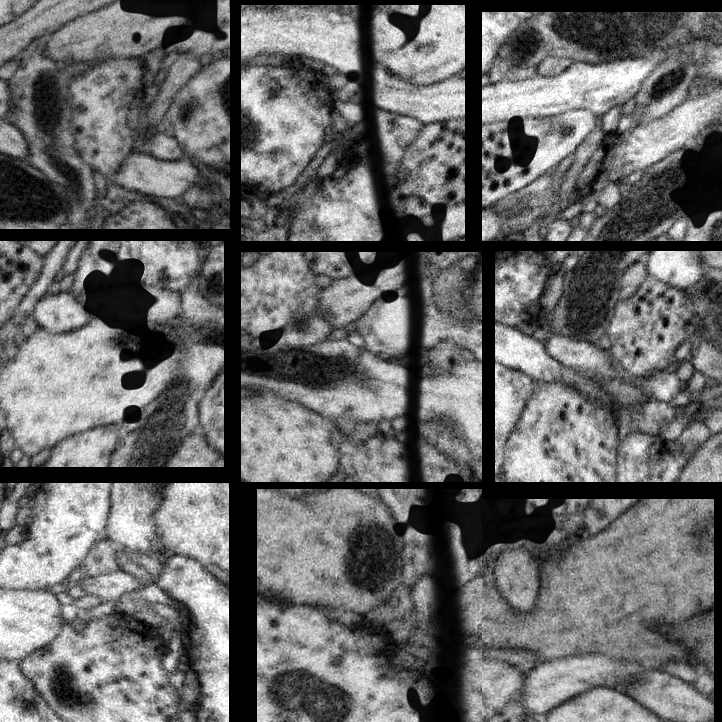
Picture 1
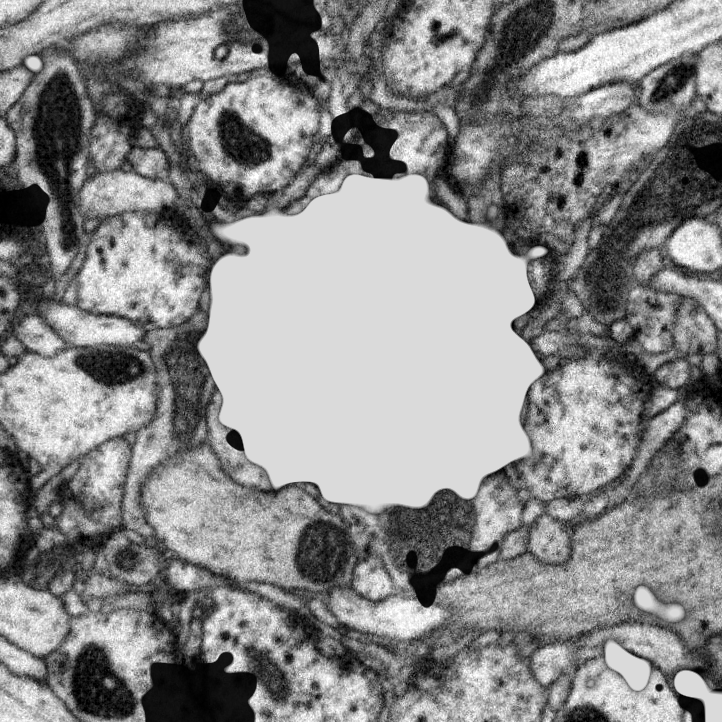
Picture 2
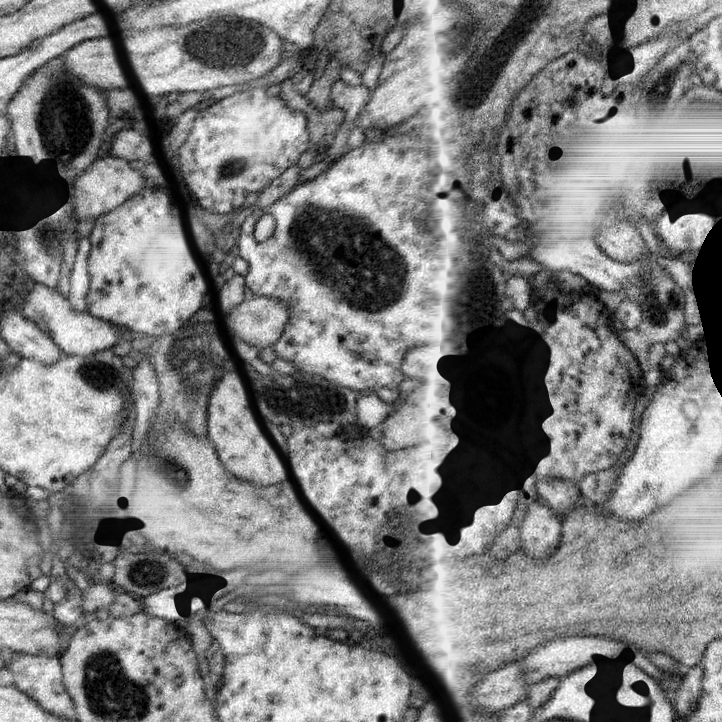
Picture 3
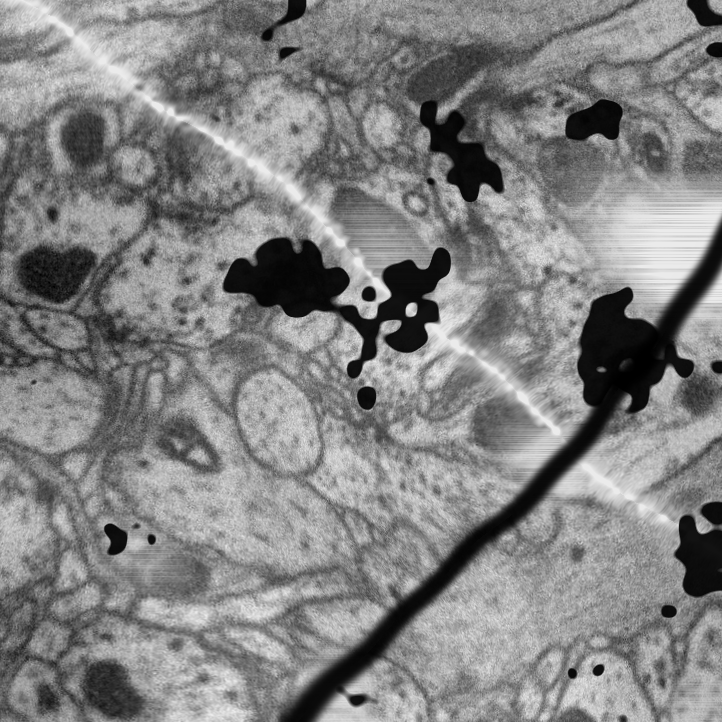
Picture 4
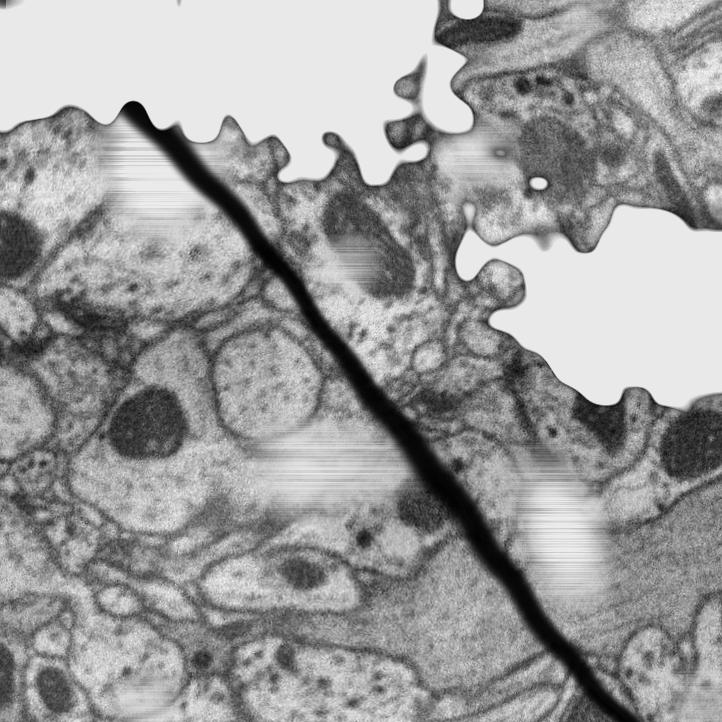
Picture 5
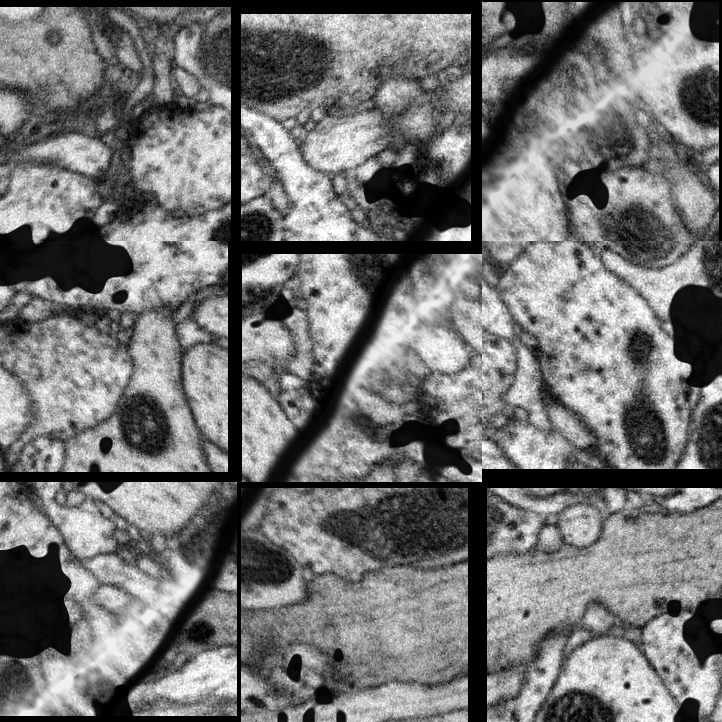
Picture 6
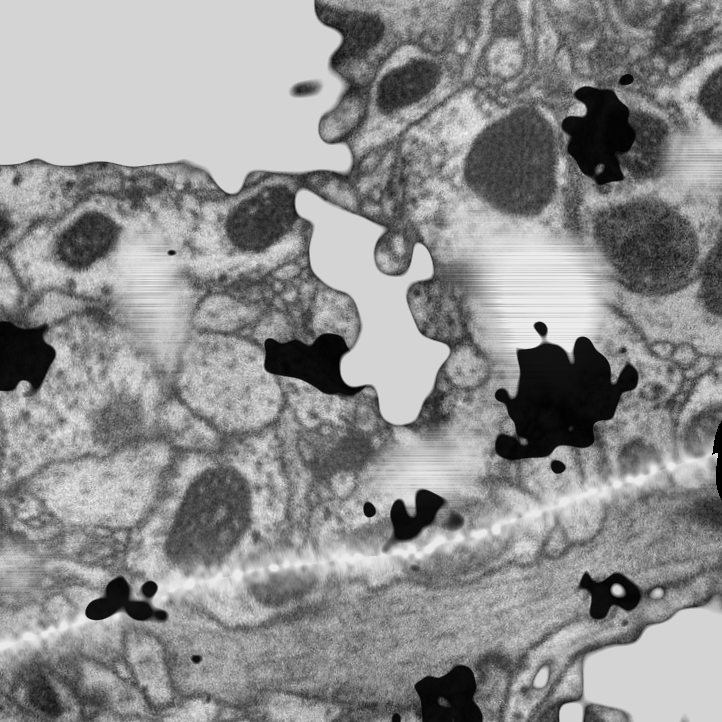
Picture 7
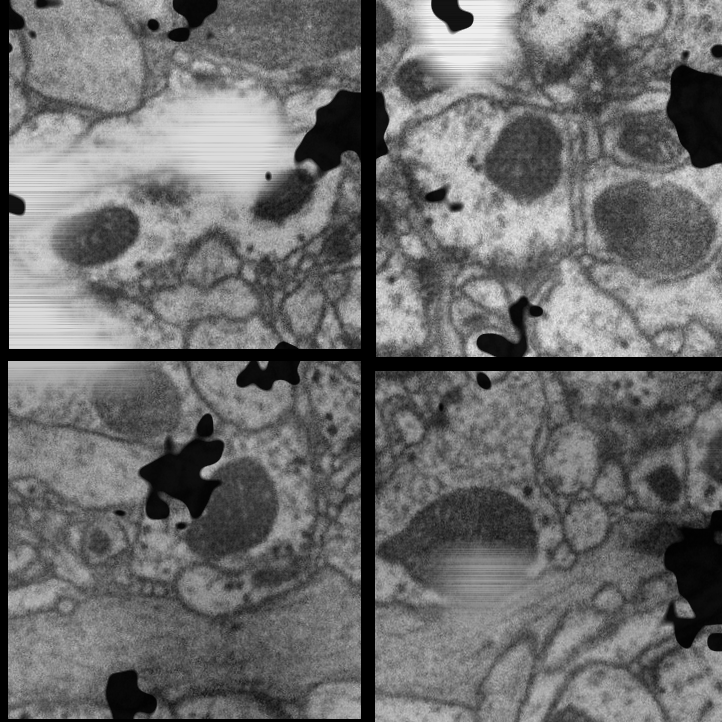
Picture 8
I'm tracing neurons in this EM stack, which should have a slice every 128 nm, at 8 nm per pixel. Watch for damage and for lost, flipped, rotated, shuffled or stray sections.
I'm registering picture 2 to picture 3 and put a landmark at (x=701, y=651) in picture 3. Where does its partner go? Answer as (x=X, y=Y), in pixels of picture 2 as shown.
(x=698, y=641)

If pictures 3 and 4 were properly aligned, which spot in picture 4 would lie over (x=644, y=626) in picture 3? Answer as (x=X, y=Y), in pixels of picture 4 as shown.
(x=635, y=610)

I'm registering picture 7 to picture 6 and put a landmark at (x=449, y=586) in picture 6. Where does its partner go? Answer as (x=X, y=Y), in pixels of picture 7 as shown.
(x=466, y=592)

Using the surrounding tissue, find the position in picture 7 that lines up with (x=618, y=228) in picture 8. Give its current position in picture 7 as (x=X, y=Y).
(x=613, y=242)

